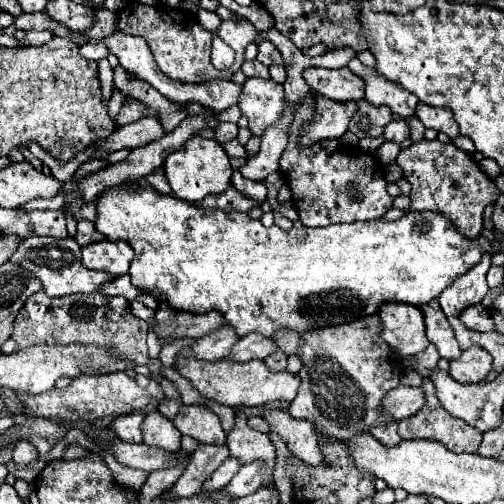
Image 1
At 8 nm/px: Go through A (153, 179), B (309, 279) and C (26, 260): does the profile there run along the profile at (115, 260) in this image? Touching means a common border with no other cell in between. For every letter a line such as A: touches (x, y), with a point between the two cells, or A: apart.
A: apart
B: touches (128, 245)
C: touches (92, 269)

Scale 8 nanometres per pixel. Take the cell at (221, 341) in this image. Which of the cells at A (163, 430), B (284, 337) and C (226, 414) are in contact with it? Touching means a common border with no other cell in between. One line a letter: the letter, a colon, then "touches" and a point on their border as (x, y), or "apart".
A: apart
B: apart
C: apart

